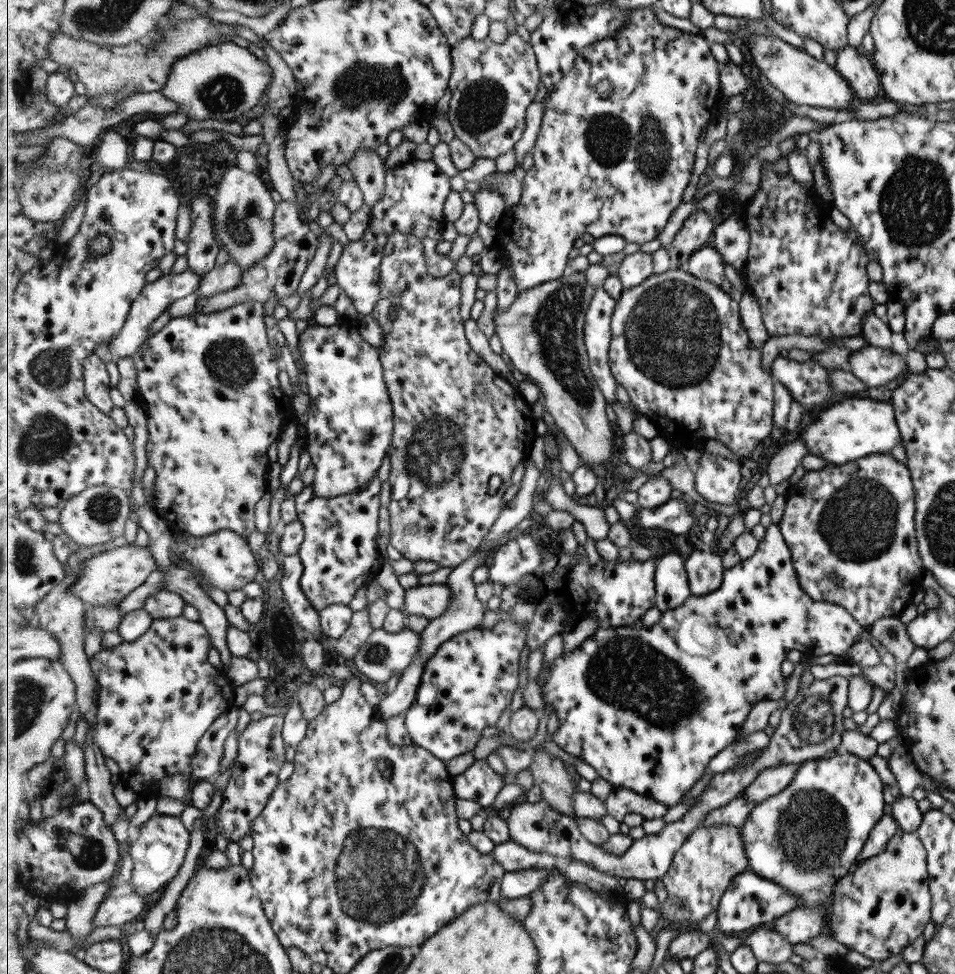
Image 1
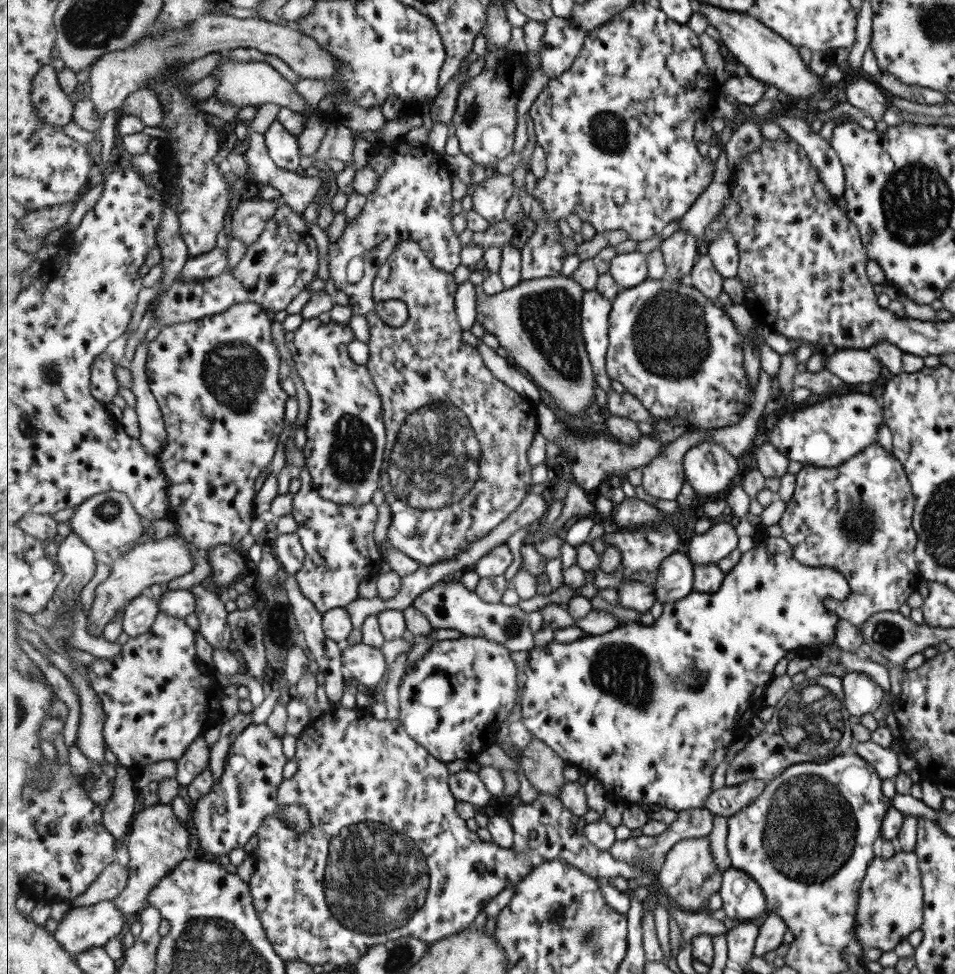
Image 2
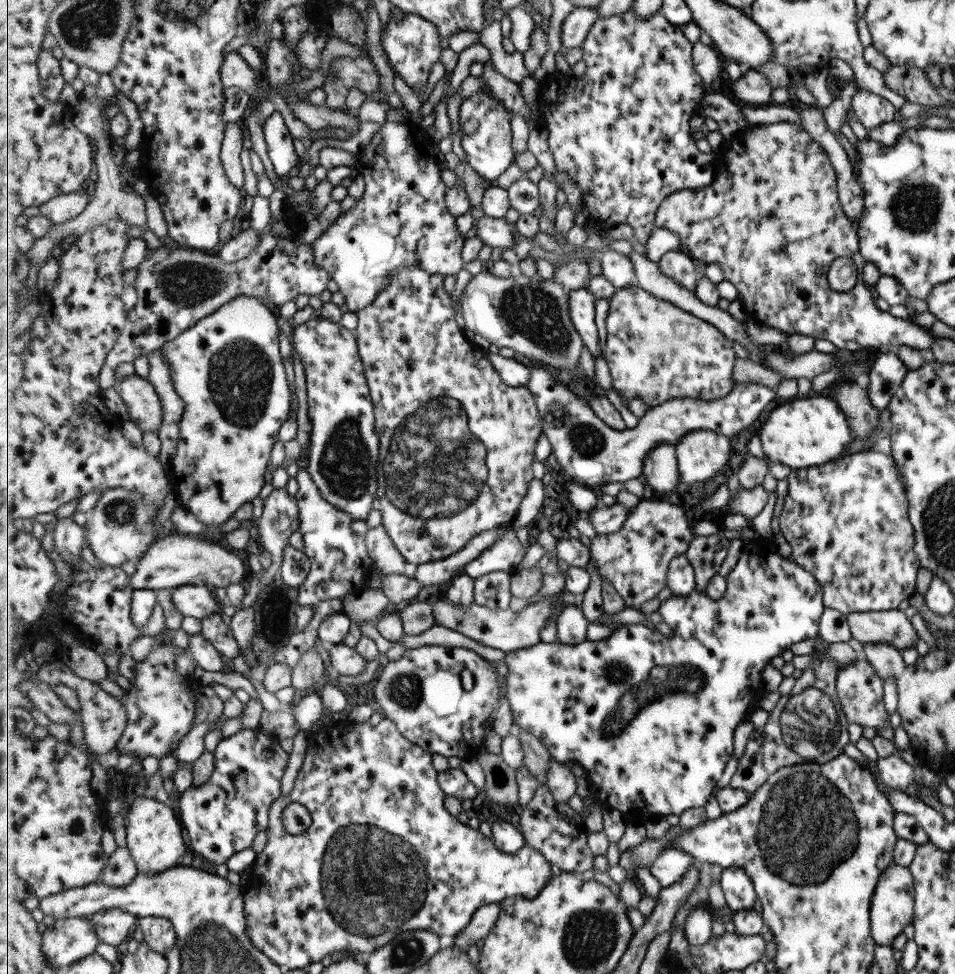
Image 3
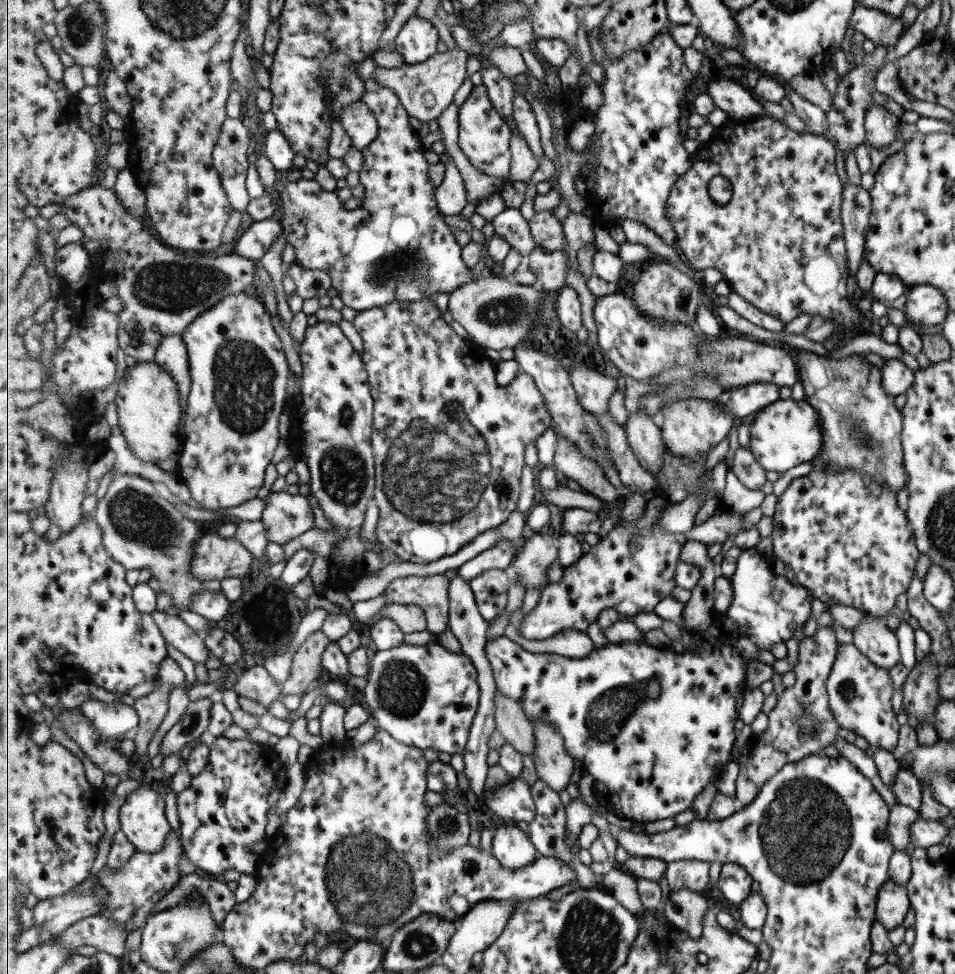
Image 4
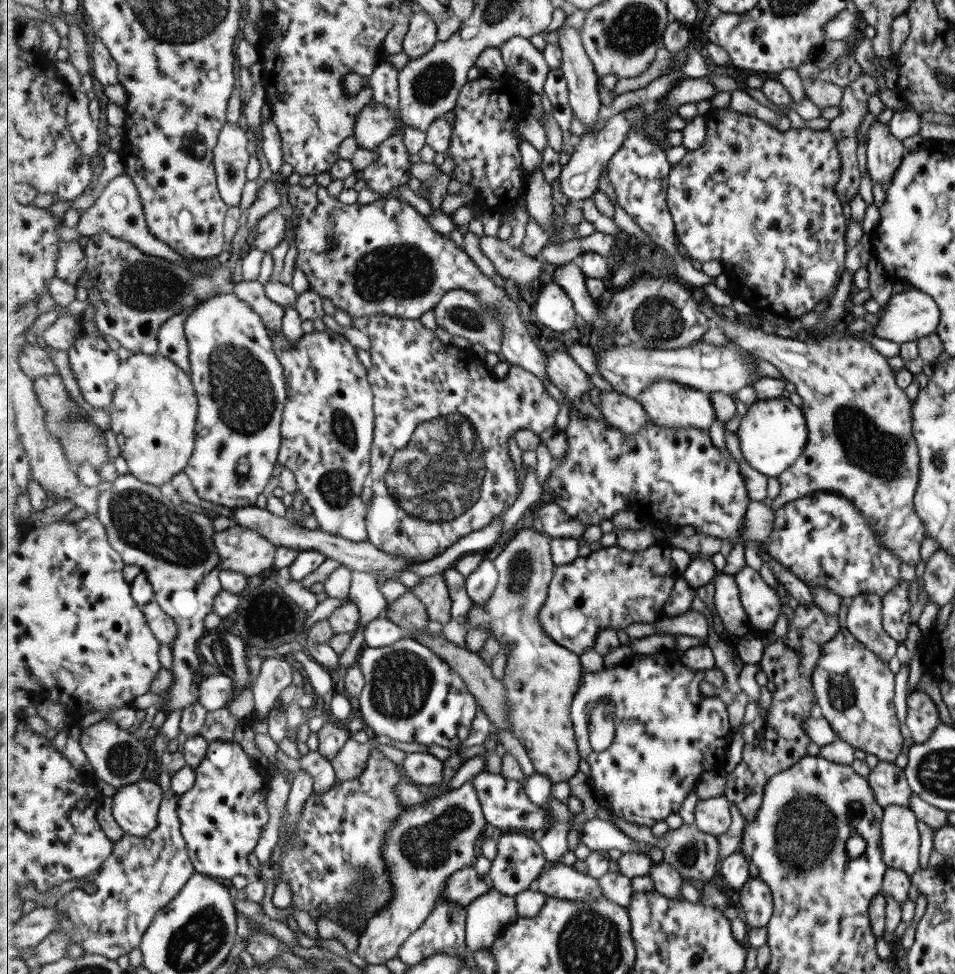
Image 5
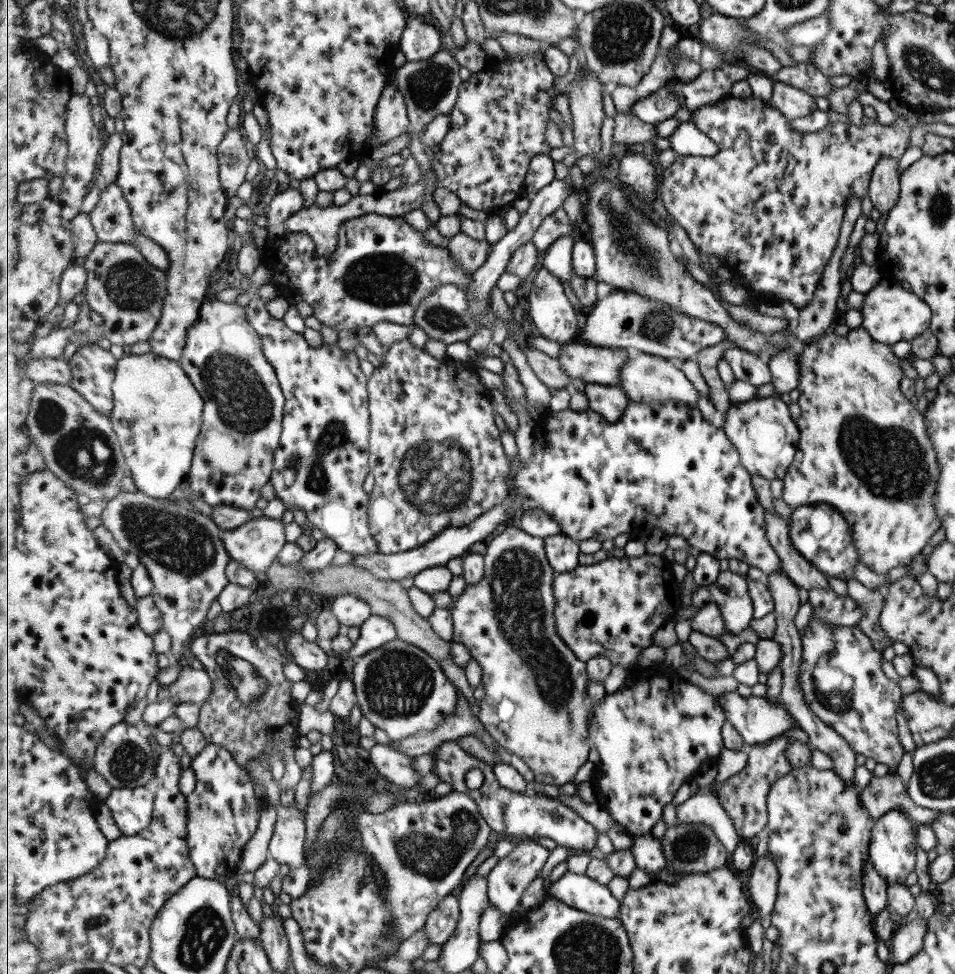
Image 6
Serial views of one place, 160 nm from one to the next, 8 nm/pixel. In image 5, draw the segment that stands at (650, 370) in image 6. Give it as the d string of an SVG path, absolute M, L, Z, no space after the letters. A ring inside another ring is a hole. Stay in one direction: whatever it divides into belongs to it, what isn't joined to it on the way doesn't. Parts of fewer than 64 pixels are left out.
M661 379L650 384L638 398L650 420L656 422L659 426L669 428L693 427L694 429L703 429L710 432L710 428L717 418L715 406L713 406L713 400L711 400L709 393L669 379Z

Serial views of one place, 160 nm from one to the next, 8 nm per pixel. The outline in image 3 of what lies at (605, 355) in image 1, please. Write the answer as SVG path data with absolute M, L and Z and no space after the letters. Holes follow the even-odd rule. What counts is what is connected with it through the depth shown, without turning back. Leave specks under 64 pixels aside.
M590 289L572 290L570 293L570 314L573 323L587 346L591 356L605 358L603 348L599 345L599 330L595 322L595 305L600 301Z

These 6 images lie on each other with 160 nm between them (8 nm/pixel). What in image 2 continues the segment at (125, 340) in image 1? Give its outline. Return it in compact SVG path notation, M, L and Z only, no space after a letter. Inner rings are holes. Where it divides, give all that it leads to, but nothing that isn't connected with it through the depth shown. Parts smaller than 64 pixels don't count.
M217 247L209 254L190 258L180 275L184 281L211 279L224 274L227 265L229 265L229 250Z

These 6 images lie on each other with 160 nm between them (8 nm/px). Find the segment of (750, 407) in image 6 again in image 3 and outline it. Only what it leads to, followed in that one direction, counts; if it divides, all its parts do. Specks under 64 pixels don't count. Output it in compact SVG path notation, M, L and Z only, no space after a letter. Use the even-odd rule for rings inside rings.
M795 397L776 406L759 431L767 460L801 469L825 465L841 458L841 451L853 440L844 412L829 397Z

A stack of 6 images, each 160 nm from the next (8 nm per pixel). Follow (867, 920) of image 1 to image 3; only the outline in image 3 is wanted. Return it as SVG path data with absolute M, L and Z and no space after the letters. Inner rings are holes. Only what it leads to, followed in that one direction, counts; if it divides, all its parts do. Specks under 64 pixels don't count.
M890 862L877 879L869 903L870 935L874 946L891 946L893 938L912 921L913 905L913 877L910 869Z

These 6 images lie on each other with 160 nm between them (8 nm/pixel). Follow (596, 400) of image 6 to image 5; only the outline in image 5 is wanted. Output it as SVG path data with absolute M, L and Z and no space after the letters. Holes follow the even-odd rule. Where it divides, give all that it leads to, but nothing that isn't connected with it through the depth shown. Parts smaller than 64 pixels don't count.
M615 390L600 392L600 409L613 427L625 434L637 434L649 421L642 403Z

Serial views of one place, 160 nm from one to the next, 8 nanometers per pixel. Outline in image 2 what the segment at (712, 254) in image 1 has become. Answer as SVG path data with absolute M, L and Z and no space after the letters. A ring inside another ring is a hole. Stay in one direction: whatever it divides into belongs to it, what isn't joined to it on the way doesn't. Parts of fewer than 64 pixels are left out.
M705 254L698 258L688 280L705 296L716 300L719 294L723 294L723 278L724 276L715 269L711 256Z

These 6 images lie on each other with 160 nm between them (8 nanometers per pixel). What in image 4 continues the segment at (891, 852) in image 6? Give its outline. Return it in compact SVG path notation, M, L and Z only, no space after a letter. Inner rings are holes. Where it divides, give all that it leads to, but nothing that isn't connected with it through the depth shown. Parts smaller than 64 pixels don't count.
M897 804L889 808L889 818L886 824L886 838L893 850L910 851L910 824L918 820L917 811Z

